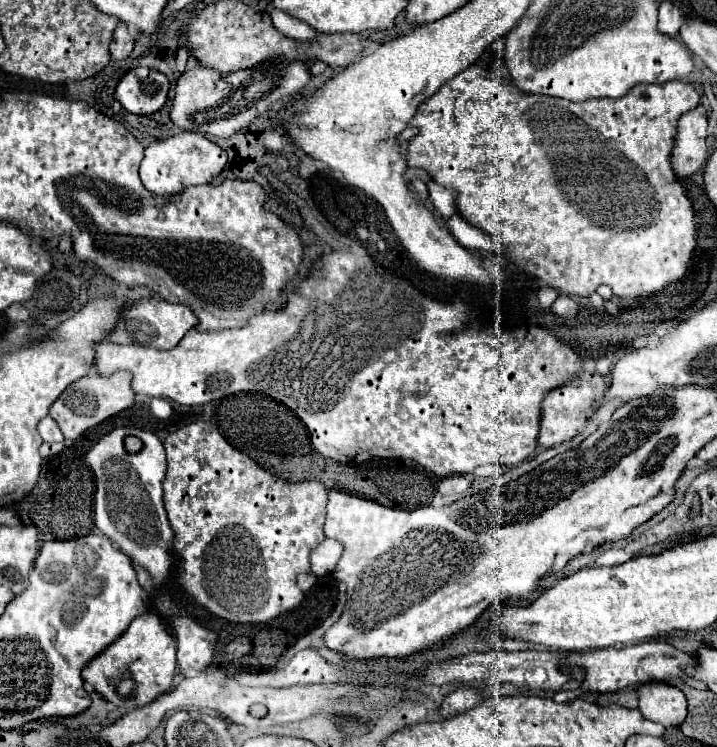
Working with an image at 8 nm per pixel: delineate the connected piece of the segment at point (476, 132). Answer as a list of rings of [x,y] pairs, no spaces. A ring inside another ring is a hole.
[[[470,66],[460,74],[456,74],[454,78],[450,78],[446,86],[442,86],[432,98],[428,98],[426,102],[422,102],[422,106],[418,106],[416,116],[410,120],[410,126],[418,128],[418,136],[410,142],[406,160],[410,168],[422,168],[432,176],[434,182],[452,188],[458,194],[456,206],[462,218],[502,238],[502,242],[508,248],[506,258],[510,262],[518,264],[528,274],[544,280],[550,288],[558,290],[560,294],[588,296],[600,284],[608,284],[616,296],[640,298],[664,288],[672,280],[682,278],[682,274],[686,274],[690,254],[696,246],[694,212],[678,178],[672,172],[670,152],[672,152],[672,142],[674,142],[672,138],[676,134],[678,118],[684,112],[694,110],[698,104],[700,104],[700,94],[696,92],[696,88],[692,84],[678,84],[678,82],[638,84],[626,96],[616,100],[602,98],[602,100],[586,100],[586,102],[566,102],[550,96],[520,94],[512,86],[512,82],[504,82],[480,66]]]

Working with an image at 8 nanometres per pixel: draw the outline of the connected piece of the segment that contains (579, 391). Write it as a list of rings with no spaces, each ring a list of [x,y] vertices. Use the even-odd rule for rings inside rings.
[[[582,368],[582,372],[576,376],[576,378],[570,378],[566,384],[550,390],[546,394],[546,398],[542,400],[540,404],[540,432],[538,432],[538,444],[542,444],[544,448],[552,448],[556,444],[562,444],[566,440],[570,440],[572,436],[578,434],[578,430],[586,424],[586,420],[594,414],[594,398],[600,394],[600,390],[604,388],[598,388],[598,386],[604,386],[606,384],[606,378],[600,376],[596,370],[590,370],[590,368]]]

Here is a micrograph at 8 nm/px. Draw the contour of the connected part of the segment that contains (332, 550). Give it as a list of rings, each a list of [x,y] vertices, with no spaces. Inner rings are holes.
[[[324,540],[318,550],[314,550],[314,554],[310,554],[310,570],[316,576],[326,576],[328,572],[332,572],[332,568],[336,566],[336,562],[342,556],[342,544],[338,544],[336,540]]]

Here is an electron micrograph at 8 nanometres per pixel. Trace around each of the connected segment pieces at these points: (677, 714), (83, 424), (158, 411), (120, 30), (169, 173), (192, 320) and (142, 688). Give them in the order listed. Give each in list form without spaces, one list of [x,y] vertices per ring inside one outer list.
[[[650,682],[638,688],[640,712],[644,718],[660,722],[666,728],[680,726],[686,718],[686,696],[668,684]]]
[[[120,370],[110,376],[100,376],[94,372],[90,376],[76,380],[70,388],[66,388],[60,394],[60,398],[50,406],[50,416],[58,422],[62,434],[68,440],[76,440],[88,428],[94,428],[96,424],[104,422],[106,418],[130,408],[132,404],[134,404],[134,390],[132,390],[132,374],[130,372]]]
[[[154,398],[152,404],[150,404],[150,410],[152,410],[152,414],[154,414],[156,418],[162,418],[162,420],[172,416],[172,408],[170,408],[170,404],[168,404],[166,400],[162,400],[162,398]]]
[[[118,24],[116,26],[116,30],[114,30],[114,38],[112,38],[112,42],[110,42],[110,56],[112,56],[112,60],[124,60],[124,58],[128,58],[128,54],[132,52],[132,48],[134,48],[134,38],[132,38],[132,34],[128,32],[128,26],[126,24]]]
[[[182,132],[176,136],[170,136],[166,140],[156,140],[144,150],[144,160],[140,164],[140,180],[146,190],[158,196],[176,196],[188,186],[200,186],[210,184],[228,162],[226,152],[210,142],[208,138],[194,134],[194,132]]]
[[[146,298],[138,302],[138,306],[132,306],[130,310],[126,310],[122,322],[118,322],[114,334],[110,334],[110,342],[168,350],[168,348],[174,348],[184,338],[184,334],[192,330],[196,324],[198,324],[198,316],[188,306],[172,304],[160,298]]]
[[[152,612],[134,618],[132,626],[96,656],[82,672],[94,690],[120,708],[142,708],[168,692],[176,674],[176,640],[166,632],[160,618]]]

